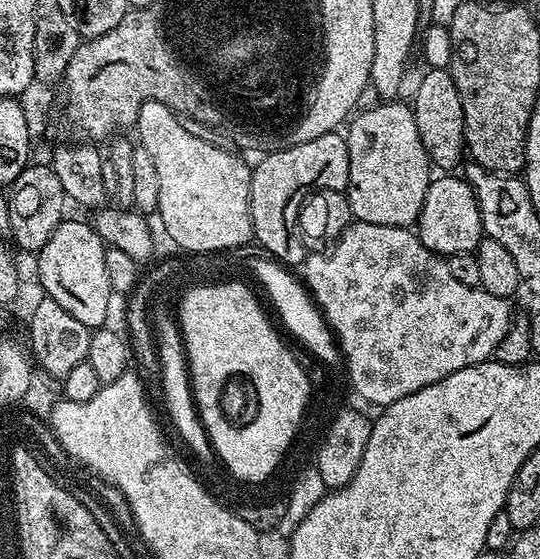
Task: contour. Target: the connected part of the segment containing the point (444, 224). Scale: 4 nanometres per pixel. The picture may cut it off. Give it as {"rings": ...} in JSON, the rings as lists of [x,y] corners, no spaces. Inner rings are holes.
{"rings":[[[442,174],[431,179],[428,194],[424,194],[424,206],[418,215],[416,235],[424,246],[440,257],[474,252],[484,239],[480,222],[480,206],[473,186],[458,174]]]}

